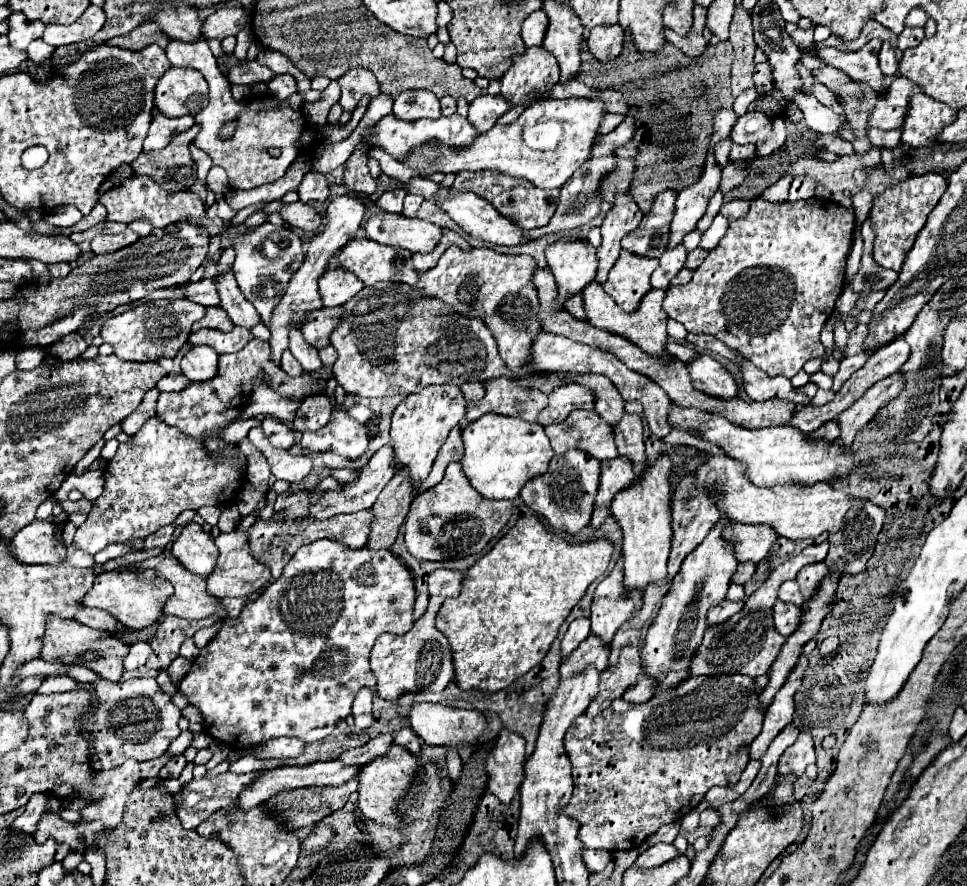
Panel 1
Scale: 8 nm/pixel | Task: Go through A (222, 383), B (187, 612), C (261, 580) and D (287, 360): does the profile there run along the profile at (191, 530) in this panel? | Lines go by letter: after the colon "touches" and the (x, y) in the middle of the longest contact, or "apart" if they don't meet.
A: apart
B: touches (185, 567)
C: touches (216, 557)
D: apart

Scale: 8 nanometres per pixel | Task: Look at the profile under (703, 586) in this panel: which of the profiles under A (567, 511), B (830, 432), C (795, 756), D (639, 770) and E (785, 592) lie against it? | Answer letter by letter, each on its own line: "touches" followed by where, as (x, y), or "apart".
A: apart
B: apart
C: apart
D: touches (673, 686)
E: apart

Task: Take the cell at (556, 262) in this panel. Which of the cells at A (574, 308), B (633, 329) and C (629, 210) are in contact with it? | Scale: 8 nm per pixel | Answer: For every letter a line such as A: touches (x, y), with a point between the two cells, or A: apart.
A: touches (569, 297)
B: touches (585, 286)
C: touches (598, 264)

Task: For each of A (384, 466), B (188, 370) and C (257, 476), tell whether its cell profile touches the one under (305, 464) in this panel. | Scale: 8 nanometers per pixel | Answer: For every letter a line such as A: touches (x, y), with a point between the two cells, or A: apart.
A: apart
B: apart
C: touches (262, 454)

